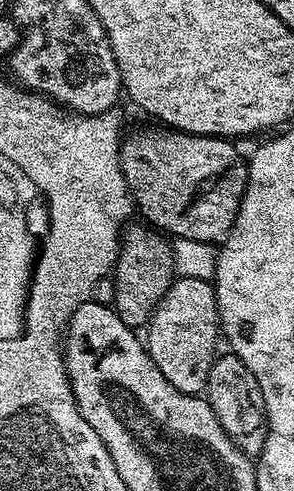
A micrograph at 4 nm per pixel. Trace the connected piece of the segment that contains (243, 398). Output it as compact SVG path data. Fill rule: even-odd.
M221 353L213 360L209 374L207 398L215 417L219 417L219 425L223 425L223 433L235 441L241 452L250 457L260 456L269 427L265 423L265 406L263 393L259 389L259 381L247 365L235 354Z

